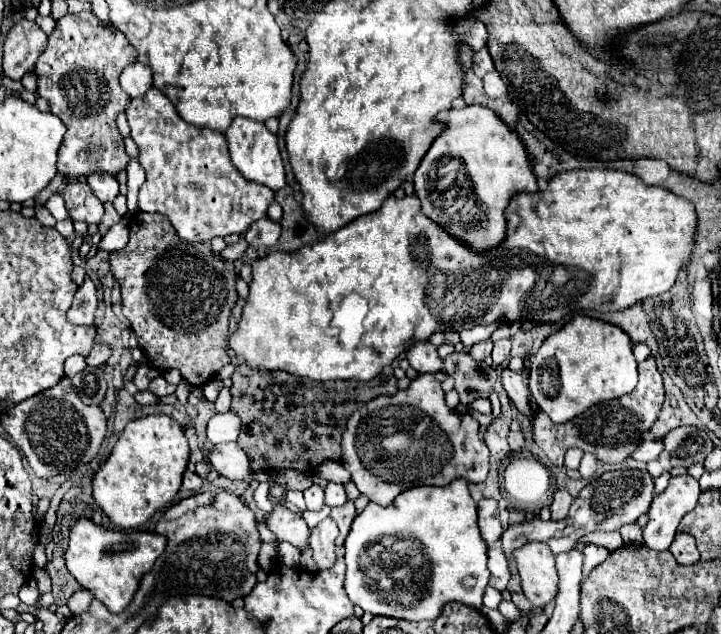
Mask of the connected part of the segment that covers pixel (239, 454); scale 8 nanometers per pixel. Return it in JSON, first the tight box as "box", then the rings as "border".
{"box":[208,442,254,480],"border":[[[236,442],[214,448],[208,454],[208,462],[218,474],[230,480],[254,480],[254,470],[250,470],[248,456]]]}

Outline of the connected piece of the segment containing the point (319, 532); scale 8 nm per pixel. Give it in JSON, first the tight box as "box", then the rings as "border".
{"box":[310,518,338,570],"border":[[[324,518],[310,536],[310,548],[314,552],[314,560],[320,570],[326,570],[334,564],[336,560],[336,546],[334,540],[338,536],[336,522],[332,518]]]}

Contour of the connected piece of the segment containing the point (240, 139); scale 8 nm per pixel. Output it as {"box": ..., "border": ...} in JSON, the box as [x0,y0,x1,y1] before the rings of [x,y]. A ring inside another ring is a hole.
{"box":[224,116,286,192],"border":[[[236,116],[230,124],[230,128],[224,132],[224,136],[228,140],[230,160],[236,166],[236,170],[242,172],[242,176],[246,180],[270,186],[274,192],[286,186],[284,164],[282,164],[282,156],[280,156],[280,150],[278,150],[278,140],[262,122],[254,122],[250,118]]]}

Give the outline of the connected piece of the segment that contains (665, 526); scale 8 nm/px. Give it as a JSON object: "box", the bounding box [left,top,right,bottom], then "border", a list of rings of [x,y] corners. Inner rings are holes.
{"box":[642,474,698,550],"border":[[[688,474],[672,476],[668,488],[652,500],[648,510],[648,524],[642,530],[644,544],[654,550],[668,550],[682,516],[694,510],[698,496],[698,480]]]}

